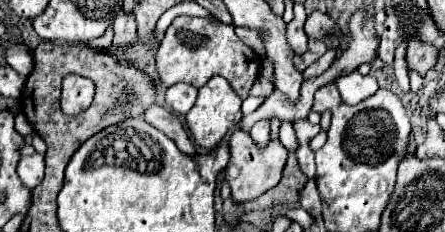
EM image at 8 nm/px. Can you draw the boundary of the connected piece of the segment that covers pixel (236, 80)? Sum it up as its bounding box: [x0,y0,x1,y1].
[157,17,259,99]

